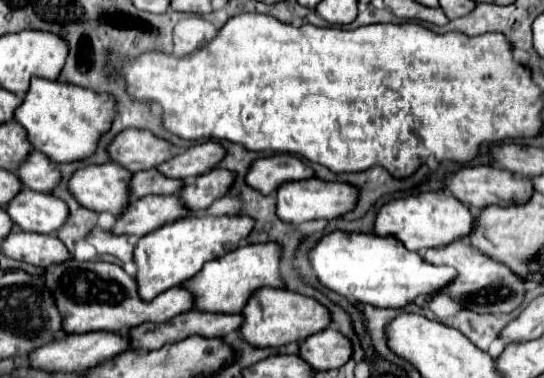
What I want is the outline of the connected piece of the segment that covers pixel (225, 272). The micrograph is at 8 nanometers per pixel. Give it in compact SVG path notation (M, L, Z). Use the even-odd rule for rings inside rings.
M269 242L269 244L239 246L227 252L225 256L207 262L197 276L183 282L181 286L193 294L197 310L217 312L217 314L239 314L255 288L261 288L261 286L281 288L277 260L279 260L277 244Z

